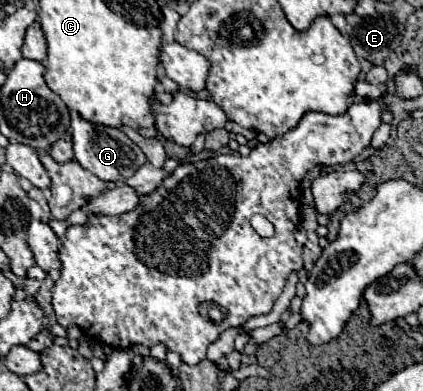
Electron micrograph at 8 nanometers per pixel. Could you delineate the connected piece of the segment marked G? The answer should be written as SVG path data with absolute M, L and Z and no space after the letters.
M70 111L70 115L72 115L72 141L74 141L76 161L86 171L94 173L98 179L124 183L128 177L132 177L146 163L146 155L142 153L142 149L134 141L130 141L122 133L122 129L94 125L94 123L82 119L76 111Z

